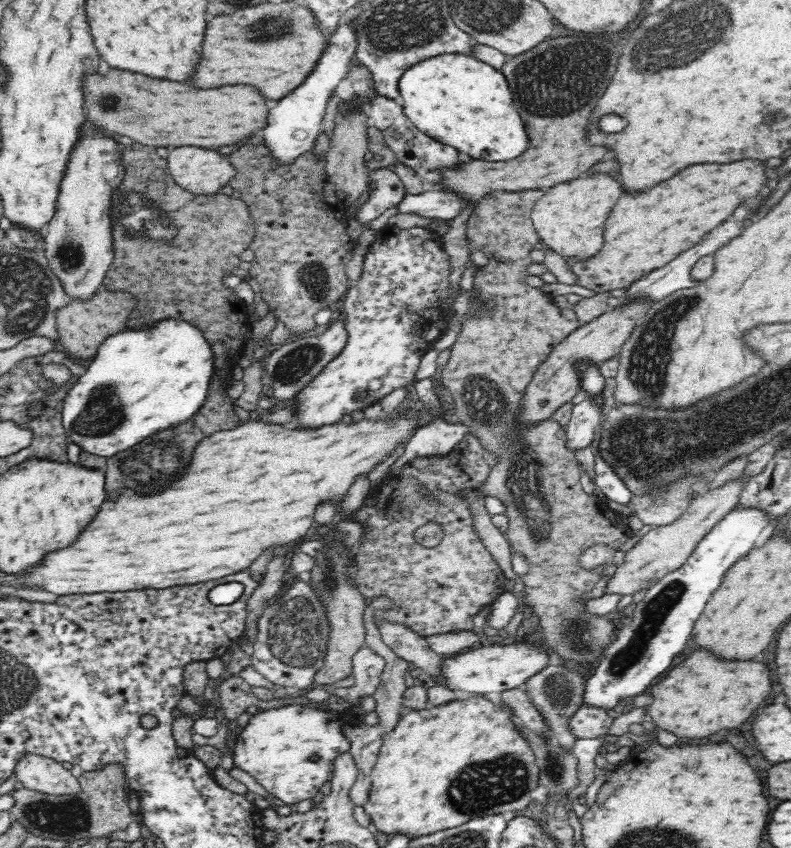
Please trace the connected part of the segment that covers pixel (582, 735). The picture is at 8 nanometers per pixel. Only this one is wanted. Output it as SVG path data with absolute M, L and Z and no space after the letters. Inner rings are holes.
M579 708L567 720L567 731L578 740L592 740L608 734L613 719L601 708Z

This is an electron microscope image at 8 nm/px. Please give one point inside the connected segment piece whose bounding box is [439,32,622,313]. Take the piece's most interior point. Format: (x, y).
(556, 109)

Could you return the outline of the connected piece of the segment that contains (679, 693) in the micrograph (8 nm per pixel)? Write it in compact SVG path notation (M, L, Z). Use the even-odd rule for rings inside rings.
M696 648L688 658L668 672L662 682L651 686L652 704L648 714L653 721L678 736L704 738L720 728L744 724L770 696L770 668L756 660L726 660L704 648Z

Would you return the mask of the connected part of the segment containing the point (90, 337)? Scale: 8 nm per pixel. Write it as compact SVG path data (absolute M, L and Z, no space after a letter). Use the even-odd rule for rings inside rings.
M104 285L88 298L70 298L55 312L58 341L66 348L66 354L72 354L72 356L82 359L92 358L102 341L126 327L126 318L135 308L137 301L136 296L128 291L112 291Z

